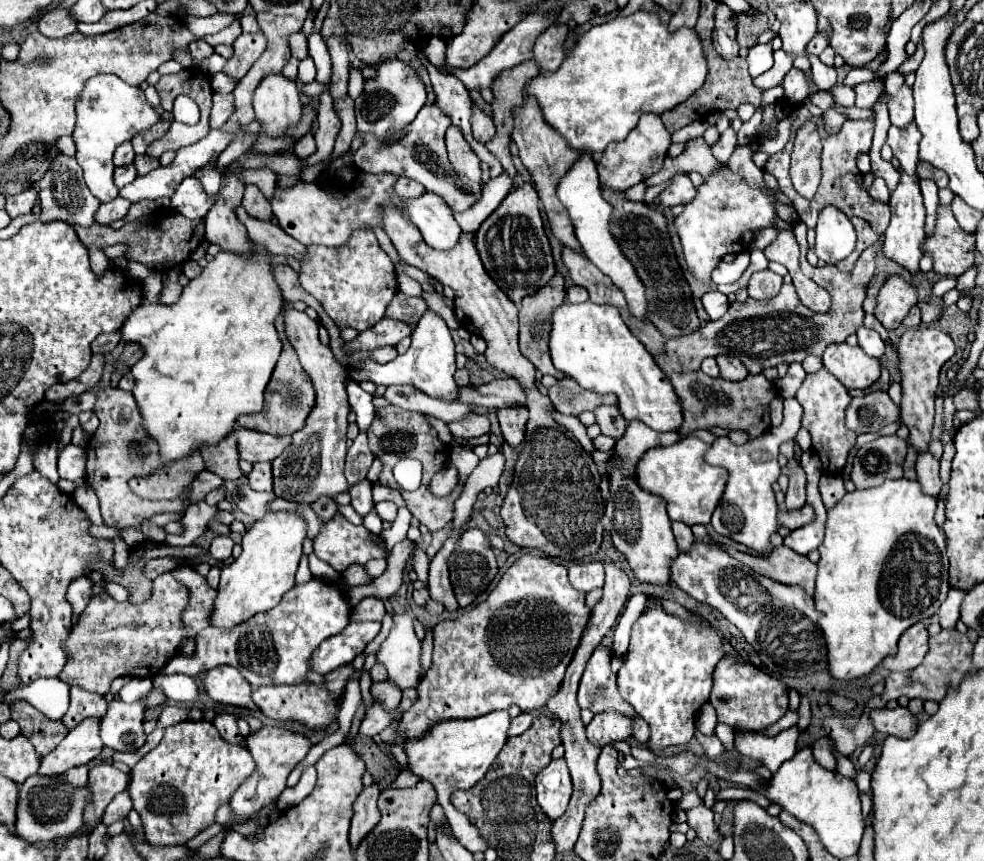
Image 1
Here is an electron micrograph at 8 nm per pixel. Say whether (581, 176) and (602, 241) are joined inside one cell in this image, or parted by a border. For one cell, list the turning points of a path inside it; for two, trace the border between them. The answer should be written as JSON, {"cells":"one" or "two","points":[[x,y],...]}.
{"cells":"one","points":[[587,209]]}

